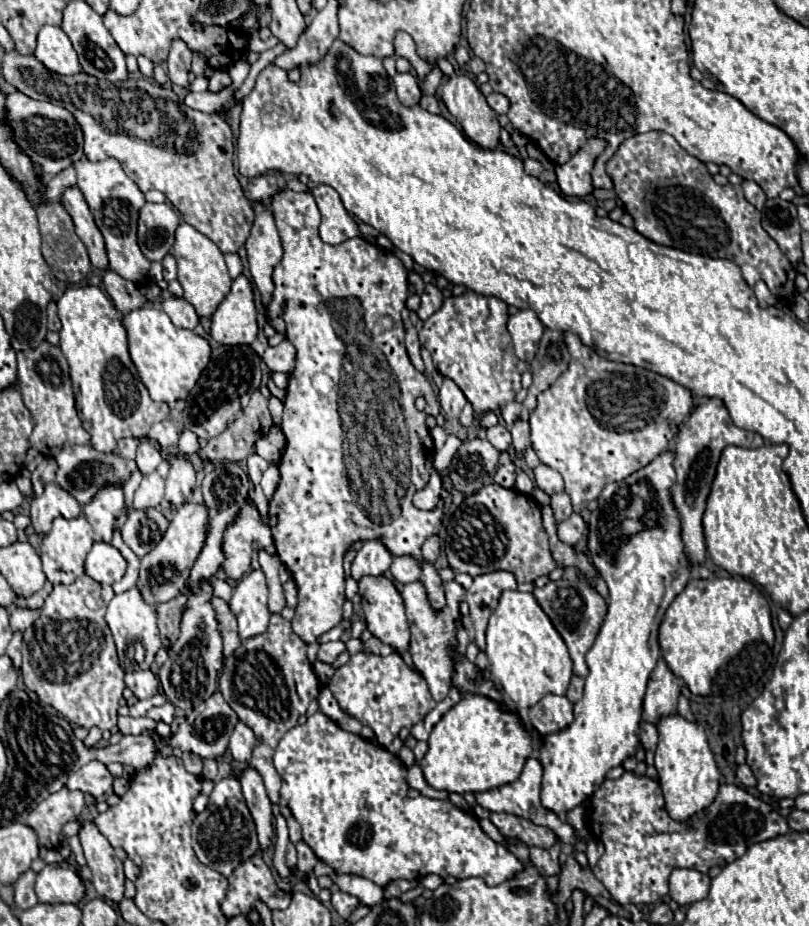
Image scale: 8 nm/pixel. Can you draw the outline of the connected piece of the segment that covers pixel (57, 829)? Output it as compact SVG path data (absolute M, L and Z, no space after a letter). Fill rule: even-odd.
M63 786L59 792L39 802L37 808L27 816L25 824L31 826L39 836L39 846L61 848L65 844L61 830L67 822L81 816L83 804L85 798L81 790L67 790L67 786Z

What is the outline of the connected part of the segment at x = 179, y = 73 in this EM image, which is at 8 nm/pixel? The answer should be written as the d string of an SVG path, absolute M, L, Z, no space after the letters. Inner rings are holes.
M175 40L169 52L169 60L167 60L167 74L171 82L187 88L189 86L187 82L189 68L191 68L191 50L187 48L183 40Z

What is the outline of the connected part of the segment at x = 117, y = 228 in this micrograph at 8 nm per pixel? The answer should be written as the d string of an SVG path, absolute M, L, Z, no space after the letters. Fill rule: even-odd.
M81 158L73 164L77 170L77 186L83 192L91 214L95 218L97 228L105 238L105 250L109 268L131 282L145 282L151 262L143 256L137 244L137 216L141 206L145 204L145 196L139 186L123 172L121 164L115 158L107 158L103 162L89 162Z

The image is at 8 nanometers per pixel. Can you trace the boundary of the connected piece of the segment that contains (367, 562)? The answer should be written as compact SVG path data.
M367 540L351 564L351 576L353 580L359 580L363 576L381 576L389 570L391 562L393 556L383 544L377 540Z

